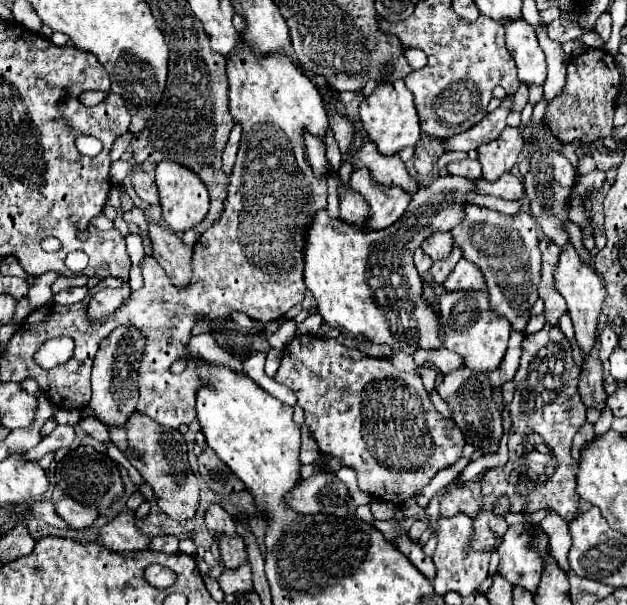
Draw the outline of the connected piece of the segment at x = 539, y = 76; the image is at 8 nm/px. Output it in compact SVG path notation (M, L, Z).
M507 19L503 27L505 45L517 63L519 79L527 85L543 85L547 77L547 65L533 27L525 19Z

